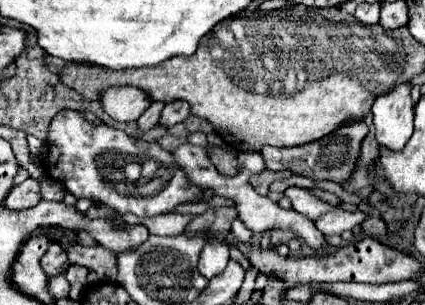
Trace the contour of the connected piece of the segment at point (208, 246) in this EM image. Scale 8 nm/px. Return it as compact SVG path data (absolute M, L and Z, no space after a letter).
M206 242L202 252L200 252L200 262L198 262L198 270L204 278L214 278L218 276L226 264L228 264L228 248L226 244L220 242Z

